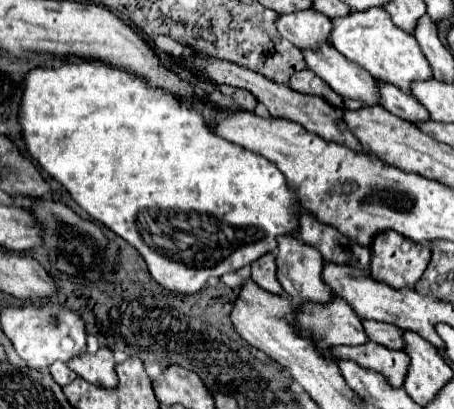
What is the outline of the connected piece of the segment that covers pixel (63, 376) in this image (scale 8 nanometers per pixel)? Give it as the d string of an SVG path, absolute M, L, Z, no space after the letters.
M58 361L58 363L54 363L54 365L50 367L50 375L52 375L52 379L54 379L60 387L64 387L64 385L68 385L70 381L76 379L76 373L70 371L70 369L66 367L66 363L62 363L62 361Z

